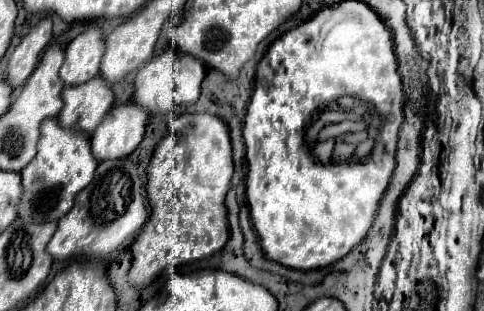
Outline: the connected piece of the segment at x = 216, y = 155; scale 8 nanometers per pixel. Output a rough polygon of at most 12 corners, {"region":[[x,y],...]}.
{"region":[[179,116],[147,166],[131,286],[229,238],[227,124]]}

